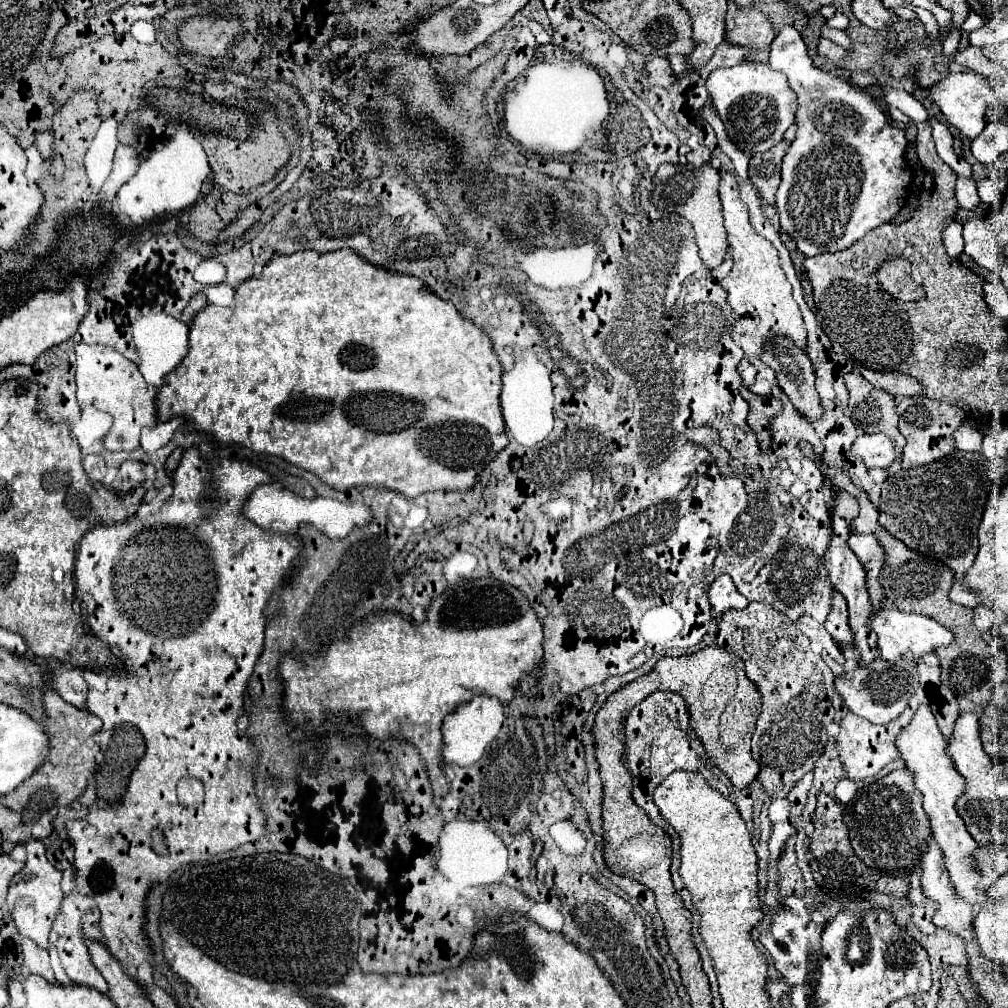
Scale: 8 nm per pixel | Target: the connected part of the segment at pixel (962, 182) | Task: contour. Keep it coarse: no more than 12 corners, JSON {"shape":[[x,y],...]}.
{"shape":[[973,177],[956,181],[959,207],[975,209],[980,204]]}

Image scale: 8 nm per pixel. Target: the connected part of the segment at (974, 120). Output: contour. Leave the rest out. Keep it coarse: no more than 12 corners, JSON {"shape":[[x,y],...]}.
{"shape":[[951,73],[931,87],[945,119],[971,139],[995,99],[977,73]]}

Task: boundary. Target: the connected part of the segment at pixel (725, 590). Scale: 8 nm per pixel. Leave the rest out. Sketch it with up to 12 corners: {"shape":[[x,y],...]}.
{"shape":[[719,575],[709,587],[711,615],[749,605],[731,577]]}

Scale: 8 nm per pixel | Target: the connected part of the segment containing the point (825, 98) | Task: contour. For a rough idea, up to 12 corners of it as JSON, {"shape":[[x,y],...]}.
{"shape":[[793,25],[769,65],[799,103],[775,193],[807,257],[889,223],[913,177],[873,95]]}

